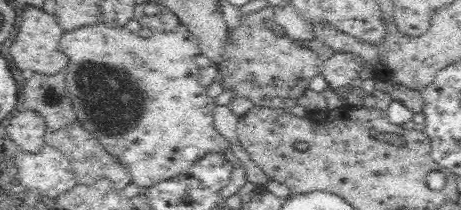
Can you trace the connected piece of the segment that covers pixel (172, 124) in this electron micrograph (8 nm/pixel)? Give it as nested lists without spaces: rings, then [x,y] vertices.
[[[95,23],[73,31],[63,32],[60,41],[60,51],[67,57],[67,64],[64,70],[65,90],[70,100],[75,120],[89,133],[91,138],[94,138],[103,146],[103,150],[107,154],[117,158],[117,162],[121,162],[127,168],[129,178],[131,178],[133,184],[139,187],[151,187],[163,179],[189,170],[195,160],[203,158],[207,152],[217,151],[221,153],[226,147],[226,142],[221,138],[221,135],[214,131],[212,125],[212,110],[216,107],[216,97],[209,95],[209,87],[204,88],[198,83],[199,68],[195,60],[201,53],[199,40],[187,26],[179,23],[177,28],[172,31],[154,31],[150,38],[142,38],[124,27],[108,28],[100,23]]]

